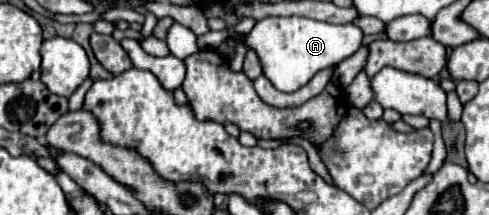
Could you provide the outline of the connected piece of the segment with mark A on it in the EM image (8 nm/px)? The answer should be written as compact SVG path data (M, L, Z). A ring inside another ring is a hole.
M265 17L257 21L247 35L231 31L231 37L243 39L243 43L257 53L263 75L273 83L273 87L285 93L293 93L307 85L317 71L333 67L339 61L351 57L361 47L363 33L357 25L351 23L333 25L307 17Z

